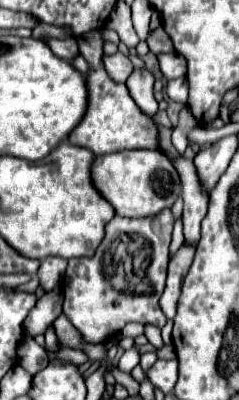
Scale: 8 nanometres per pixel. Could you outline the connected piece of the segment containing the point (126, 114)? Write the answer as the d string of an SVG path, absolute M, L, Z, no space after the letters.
M89 31L77 37L79 53L89 61L91 71L87 73L89 85L89 109L77 129L69 135L69 143L85 147L95 155L107 155L127 149L159 149L159 129L149 115L145 115L137 103L131 99L127 87L123 83L115 83L109 79L107 71L101 65L103 55L103 37L101 31Z

